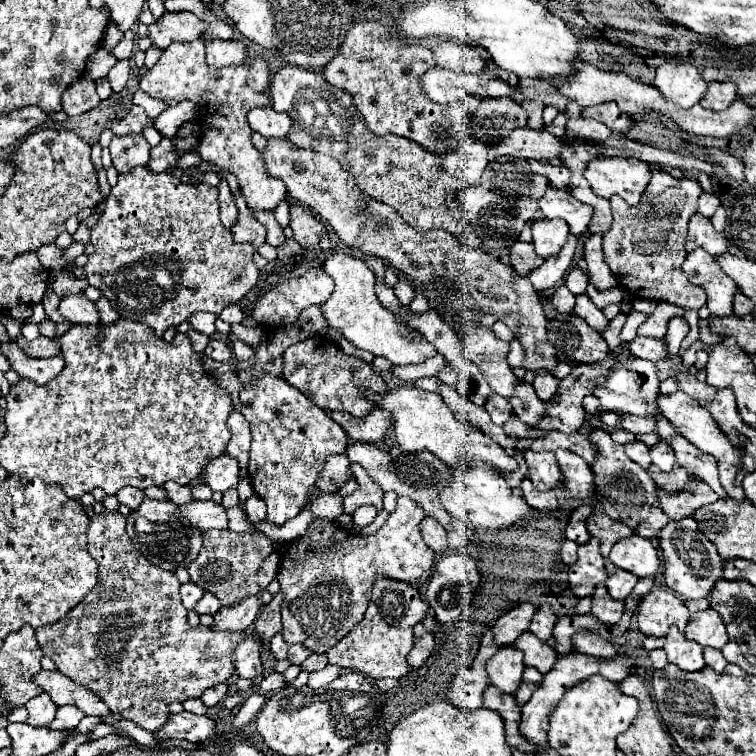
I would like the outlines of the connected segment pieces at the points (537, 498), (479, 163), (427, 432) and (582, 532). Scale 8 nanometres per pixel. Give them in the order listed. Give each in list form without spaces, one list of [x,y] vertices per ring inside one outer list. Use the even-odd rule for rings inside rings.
[[[524,478],[522,480],[522,484],[520,484],[520,488],[522,488],[523,497],[532,508],[536,508],[536,510],[540,510],[540,512],[548,512],[548,510],[552,510],[552,508],[558,508],[558,500],[556,500],[556,494],[550,490],[546,490],[546,492],[542,492],[542,490],[536,490],[536,486],[532,486],[532,482],[530,482],[530,478]]]
[[[284,66],[272,78],[272,106],[286,112],[294,128],[288,140],[298,148],[310,148],[332,156],[344,170],[352,174],[358,188],[372,200],[384,202],[416,230],[444,230],[460,236],[466,228],[464,206],[456,198],[466,186],[480,180],[486,170],[488,148],[476,142],[464,142],[458,150],[444,156],[428,154],[416,142],[402,136],[370,134],[364,116],[356,110],[348,92],[324,80],[322,72],[304,70],[300,66]]]
[[[392,388],[384,394],[374,394],[372,390],[362,390],[362,394],[372,400],[376,408],[388,410],[392,416],[392,426],[394,426],[394,436],[398,444],[402,446],[404,452],[416,452],[416,450],[430,450],[436,454],[444,464],[458,464],[462,454],[468,454],[470,458],[480,458],[490,466],[496,466],[500,470],[514,470],[516,460],[508,456],[496,442],[492,442],[486,434],[482,434],[476,428],[464,426],[458,422],[454,412],[442,402],[440,394],[436,392],[426,392],[418,388]]]
[[[578,506],[572,516],[570,516],[570,522],[568,522],[568,528],[566,528],[566,538],[576,542],[576,544],[586,544],[590,540],[590,534],[586,530],[586,518],[590,516],[592,508],[590,506]]]

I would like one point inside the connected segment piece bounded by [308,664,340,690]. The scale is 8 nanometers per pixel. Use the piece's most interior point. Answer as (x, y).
(321, 678)

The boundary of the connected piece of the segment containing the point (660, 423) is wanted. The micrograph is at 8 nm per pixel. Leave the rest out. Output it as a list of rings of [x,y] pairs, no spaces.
[[[658,418],[658,420],[656,420],[656,430],[654,430],[654,432],[656,432],[656,436],[660,436],[660,438],[664,438],[664,440],[666,440],[668,436],[672,436],[672,434],[678,434],[676,428],[674,428],[666,418]]]

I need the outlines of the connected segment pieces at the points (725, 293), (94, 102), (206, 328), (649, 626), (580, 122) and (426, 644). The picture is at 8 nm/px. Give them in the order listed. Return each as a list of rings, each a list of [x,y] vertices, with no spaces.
[[[694,250],[686,256],[682,270],[692,284],[706,290],[706,306],[710,308],[712,316],[732,316],[732,298],[738,292],[738,286],[736,282],[732,282],[732,278],[728,278],[714,256],[704,250]]]
[[[84,74],[80,76],[72,86],[66,88],[62,94],[62,110],[68,116],[78,116],[82,112],[88,112],[100,104],[100,98],[94,88],[94,80]]]
[[[200,312],[200,314],[192,314],[192,318],[188,318],[190,326],[198,332],[204,332],[208,336],[212,336],[216,332],[216,326],[214,326],[214,320],[216,316],[210,314],[210,312]]]
[[[662,588],[652,590],[640,600],[636,616],[638,630],[644,636],[664,636],[668,634],[670,626],[678,626],[680,630],[684,630],[690,620],[686,604],[674,592]]]
[[[586,118],[568,120],[566,130],[576,134],[576,136],[580,136],[580,138],[584,138],[584,140],[588,140],[588,142],[596,142],[596,140],[602,140],[602,138],[610,136],[610,130],[602,122],[586,120]]]
[[[420,622],[420,624],[414,626],[414,638],[416,638],[416,644],[414,644],[412,652],[408,654],[408,664],[416,670],[416,668],[420,668],[420,666],[428,660],[428,656],[432,654],[432,650],[434,650],[434,636],[432,636],[432,634],[424,628],[424,624]]]

